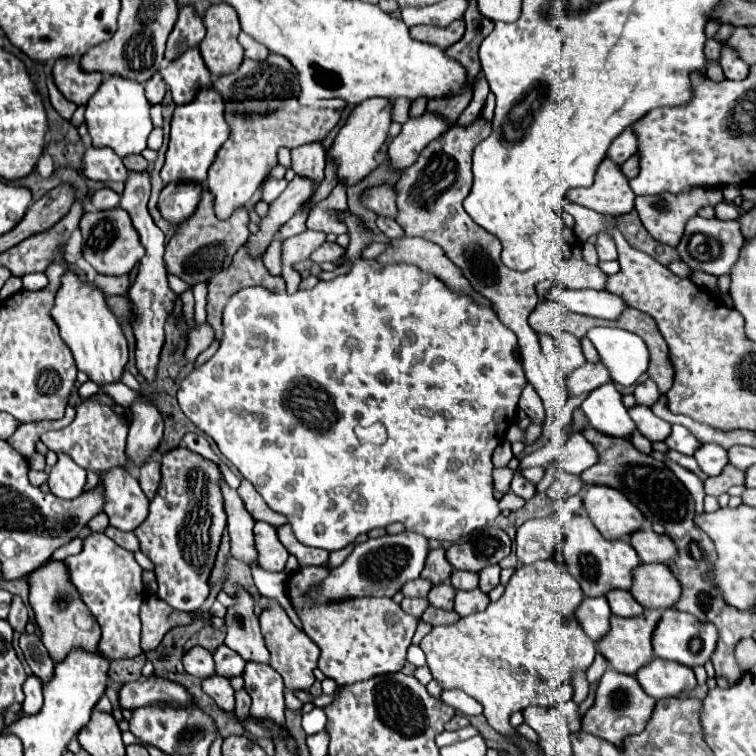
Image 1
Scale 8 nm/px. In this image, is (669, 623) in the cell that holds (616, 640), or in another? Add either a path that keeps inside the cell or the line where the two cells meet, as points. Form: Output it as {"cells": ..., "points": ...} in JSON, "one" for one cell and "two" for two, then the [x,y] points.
{"cells":"two","points":[[655,657],[652,646],[652,636],[654,630],[656,629],[656,626],[658,625],[658,622],[660,621],[661,611]]}

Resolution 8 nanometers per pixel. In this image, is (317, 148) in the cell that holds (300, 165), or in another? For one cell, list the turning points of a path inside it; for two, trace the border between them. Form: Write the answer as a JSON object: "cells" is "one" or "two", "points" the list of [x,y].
{"cells":"one","points":[[300,161]]}

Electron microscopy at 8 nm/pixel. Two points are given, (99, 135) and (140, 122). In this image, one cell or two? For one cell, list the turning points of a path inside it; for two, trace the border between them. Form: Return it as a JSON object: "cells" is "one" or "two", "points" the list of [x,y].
{"cells":"one","points":[[119,128]]}

